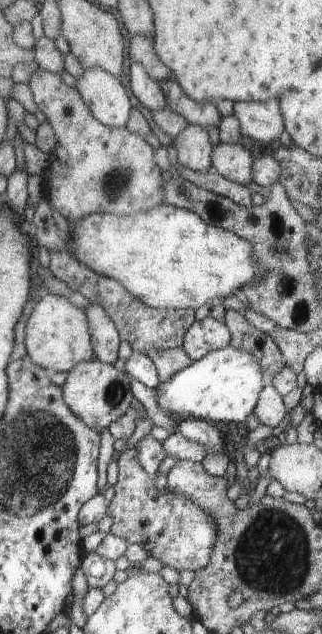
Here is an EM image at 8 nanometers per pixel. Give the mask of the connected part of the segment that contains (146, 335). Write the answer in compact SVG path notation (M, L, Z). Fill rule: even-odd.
M50 251L50 273L68 285L72 292L78 291L90 304L103 307L115 323L123 341L128 341L133 350L147 353L148 350L172 350L183 345L184 334L195 323L192 310L160 309L148 307L132 295L122 283L97 274L72 256L69 251Z

